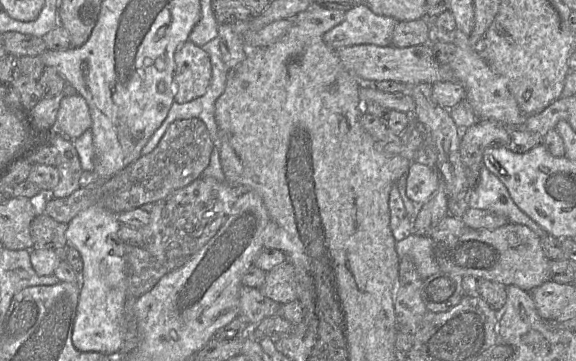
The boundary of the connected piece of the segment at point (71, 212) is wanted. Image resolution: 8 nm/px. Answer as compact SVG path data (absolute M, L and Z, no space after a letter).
M197 118L177 120L169 125L156 148L151 153L140 156L108 180L101 180L97 176L97 181L86 187L78 188L67 197L52 198L46 203L45 214L57 222L68 224L80 211L93 205L101 206L114 214L119 214L123 211L141 207L146 203L154 203L201 177L202 172L209 164L213 147L213 141L201 120Z

